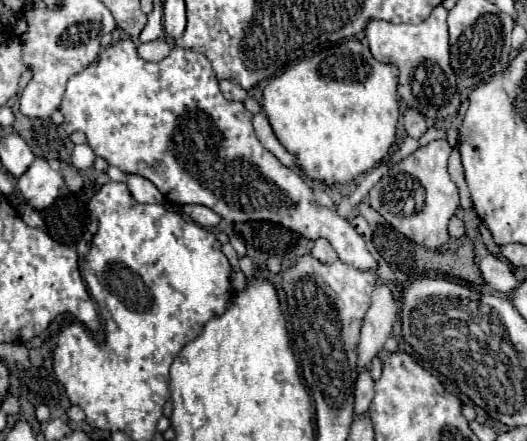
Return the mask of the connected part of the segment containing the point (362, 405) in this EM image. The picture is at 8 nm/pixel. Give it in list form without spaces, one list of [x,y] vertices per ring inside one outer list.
[[[362,372],[358,374],[354,388],[354,414],[368,414],[372,398],[374,398],[374,380],[370,378],[370,372]]]

